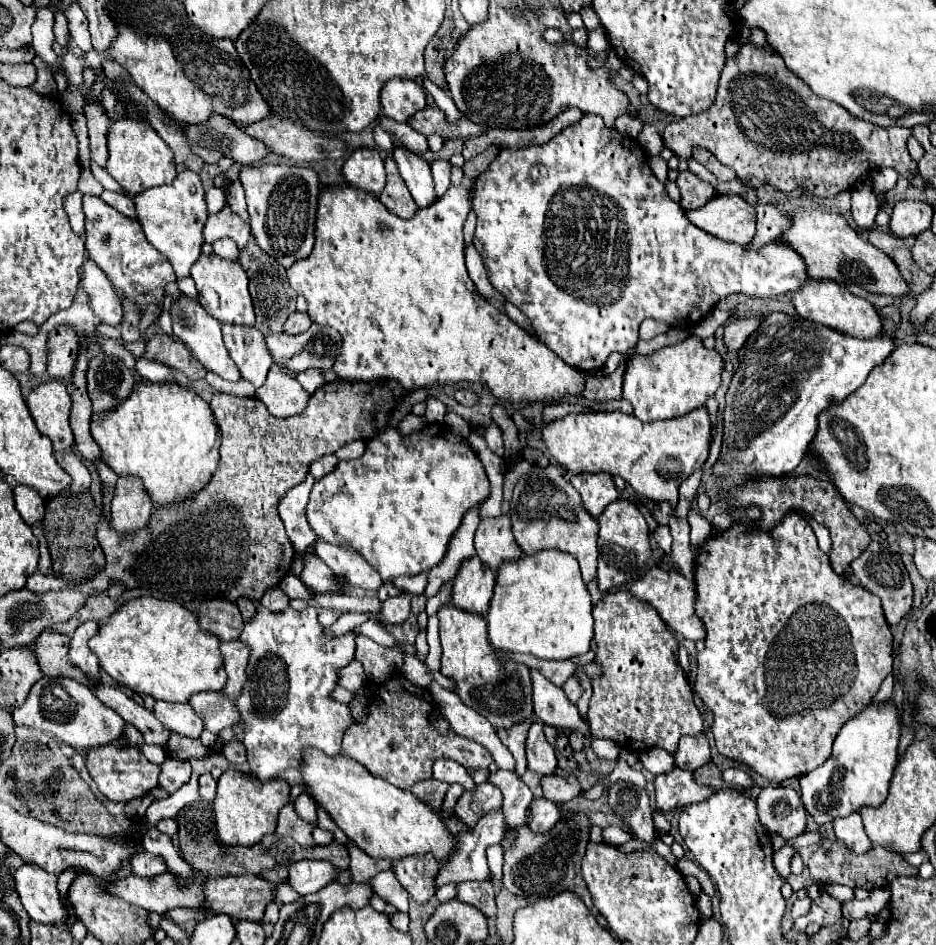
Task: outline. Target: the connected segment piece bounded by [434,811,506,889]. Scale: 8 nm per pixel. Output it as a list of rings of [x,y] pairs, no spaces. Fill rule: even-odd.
[[[492,811],[484,815],[470,831],[460,831],[458,833],[458,847],[454,847],[454,857],[446,859],[446,863],[438,863],[438,875],[436,875],[436,889],[446,885],[446,883],[462,883],[462,881],[484,881],[490,879],[490,869],[486,863],[486,847],[500,843],[504,837],[504,817],[502,811]]]

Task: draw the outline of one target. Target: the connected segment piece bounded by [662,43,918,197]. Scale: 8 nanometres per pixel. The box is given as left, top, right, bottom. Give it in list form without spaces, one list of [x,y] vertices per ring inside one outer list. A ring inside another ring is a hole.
[[[744,43],[734,57],[726,59],[712,107],[668,123],[662,137],[664,145],[680,159],[690,159],[694,147],[708,149],[722,165],[732,167],[742,181],[756,179],[784,193],[802,187],[818,197],[834,197],[882,167],[892,167],[912,181],[918,165],[906,149],[910,133],[910,129],[878,127],[854,119],[838,103],[814,95],[778,55],[754,43]],[[844,135],[854,139],[856,153],[846,151]]]

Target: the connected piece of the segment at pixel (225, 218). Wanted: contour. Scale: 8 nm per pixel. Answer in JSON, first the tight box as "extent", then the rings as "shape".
{"extent":[204,205,250,249],"shape":[[[226,205],[222,211],[218,211],[216,215],[210,215],[204,227],[204,241],[214,243],[216,239],[220,239],[220,235],[226,235],[230,239],[236,241],[236,245],[242,249],[248,239],[250,239],[250,227],[248,223],[230,209],[230,205]]]}

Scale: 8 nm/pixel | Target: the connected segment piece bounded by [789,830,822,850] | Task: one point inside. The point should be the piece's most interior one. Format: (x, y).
(806, 839)

